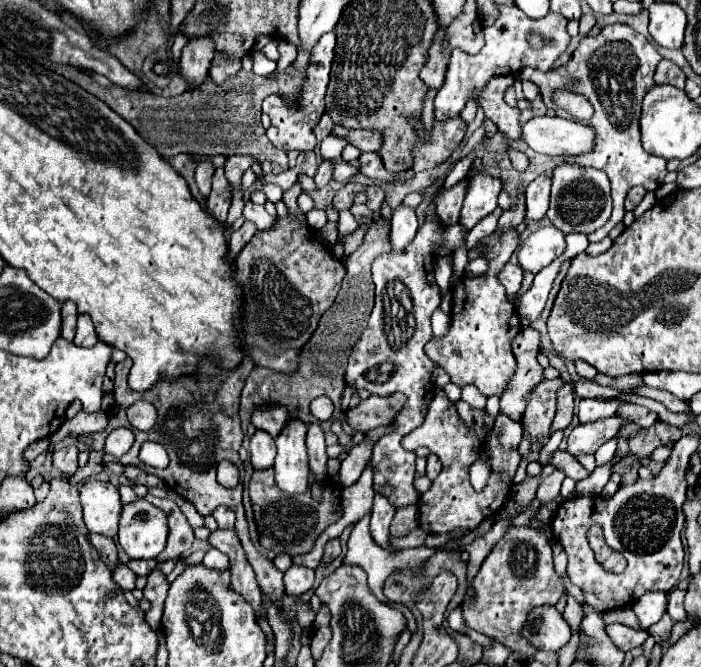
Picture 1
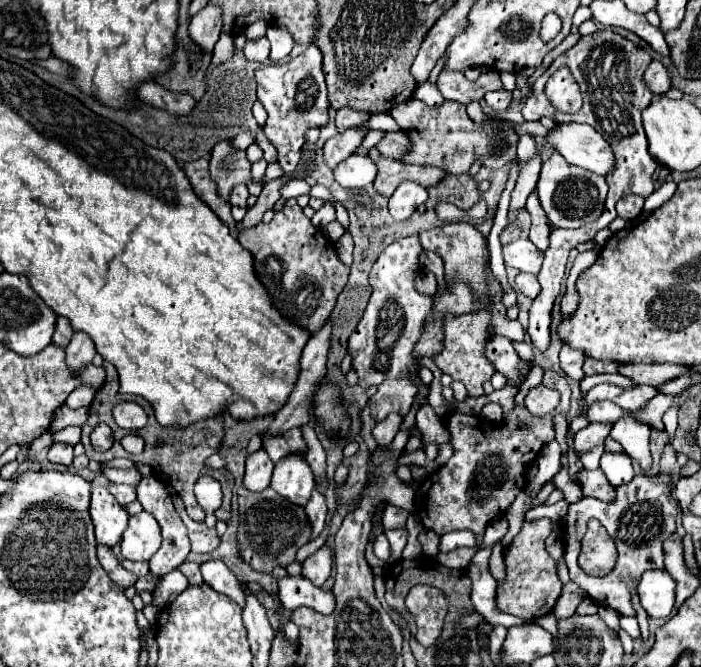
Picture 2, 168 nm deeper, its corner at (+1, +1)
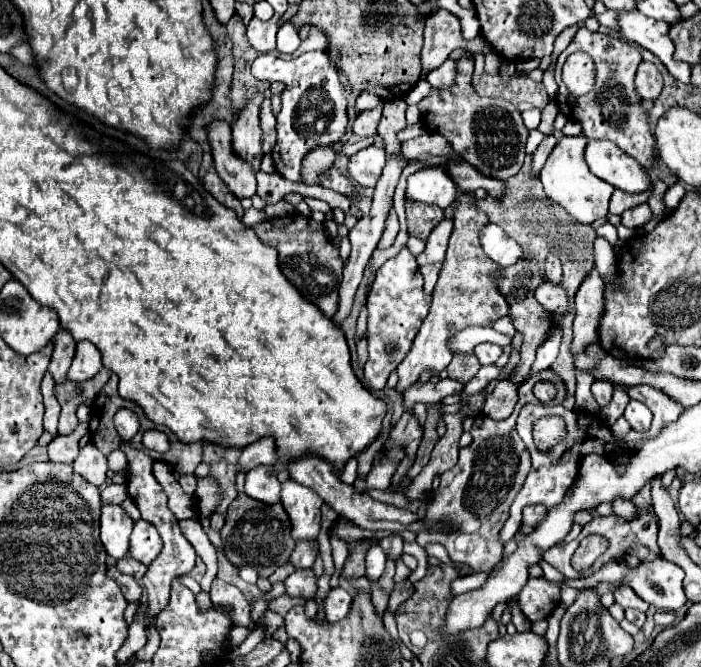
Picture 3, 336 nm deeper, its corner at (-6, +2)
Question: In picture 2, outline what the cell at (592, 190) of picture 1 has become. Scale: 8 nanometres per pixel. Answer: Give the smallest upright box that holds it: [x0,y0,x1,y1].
[537,152,607,228]

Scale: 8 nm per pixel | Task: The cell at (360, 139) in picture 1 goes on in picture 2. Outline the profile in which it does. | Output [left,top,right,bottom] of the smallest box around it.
[377,130,411,160]

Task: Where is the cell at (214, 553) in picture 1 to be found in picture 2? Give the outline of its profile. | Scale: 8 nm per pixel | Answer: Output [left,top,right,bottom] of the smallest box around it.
[201,560,243,608]

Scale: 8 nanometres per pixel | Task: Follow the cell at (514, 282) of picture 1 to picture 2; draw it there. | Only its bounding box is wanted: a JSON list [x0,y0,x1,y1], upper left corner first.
[515,274,541,300]

